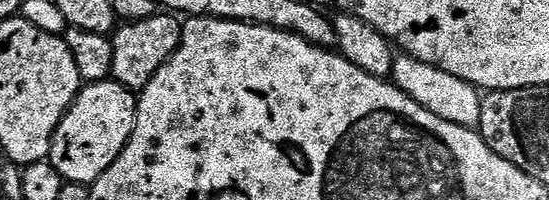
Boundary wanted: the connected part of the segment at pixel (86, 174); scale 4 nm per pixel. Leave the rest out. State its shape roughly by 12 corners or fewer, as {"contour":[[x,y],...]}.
{"contour":[[81,89],[52,137],[65,183],[97,182],[136,127],[137,95]]}

